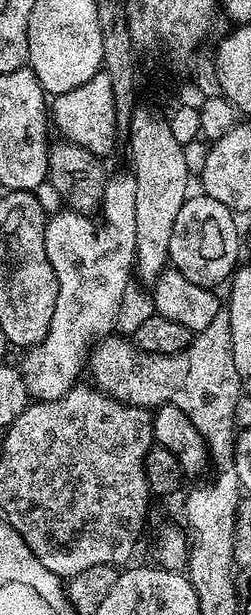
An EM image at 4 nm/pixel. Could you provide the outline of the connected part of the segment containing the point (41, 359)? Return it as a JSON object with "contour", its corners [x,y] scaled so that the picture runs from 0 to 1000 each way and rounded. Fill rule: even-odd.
{"contour":[[[494,275],[478,285],[446,283],[410,309],[402,345],[410,358],[375,363],[363,353],[279,340],[239,341],[187,358],[179,372],[179,411],[211,444],[227,450],[227,496],[211,496],[211,517],[195,540],[143,563],[96,577],[84,615],[104,624],[108,641],[135,650],[223,650],[283,636],[311,621],[311,610],[339,597],[375,558],[454,537],[470,493],[482,489],[506,460],[526,459],[546,398],[546,294],[518,276]]]}

